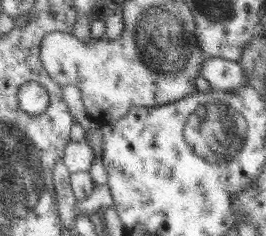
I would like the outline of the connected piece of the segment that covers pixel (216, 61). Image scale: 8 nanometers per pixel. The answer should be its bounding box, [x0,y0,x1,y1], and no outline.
[200,57,248,92]

